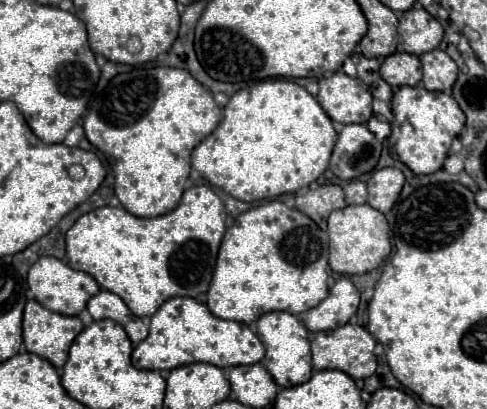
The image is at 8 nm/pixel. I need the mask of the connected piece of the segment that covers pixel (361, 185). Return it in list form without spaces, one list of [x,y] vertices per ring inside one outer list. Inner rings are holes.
[[[350,181],[350,183],[346,183],[344,185],[344,193],[346,193],[346,203],[350,203],[350,205],[366,203],[366,197],[368,197],[364,181]]]

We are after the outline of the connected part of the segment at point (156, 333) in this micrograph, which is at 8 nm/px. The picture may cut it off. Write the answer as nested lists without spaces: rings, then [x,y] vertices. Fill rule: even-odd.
[[[172,297],[152,315],[148,337],[132,351],[132,365],[136,369],[170,371],[190,363],[210,363],[216,367],[252,365],[262,357],[264,345],[250,327],[214,317],[204,303],[192,297]]]

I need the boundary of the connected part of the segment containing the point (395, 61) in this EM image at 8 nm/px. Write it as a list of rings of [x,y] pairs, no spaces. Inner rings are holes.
[[[406,51],[392,53],[384,59],[384,63],[380,67],[380,75],[392,87],[418,85],[422,81],[420,59],[416,55],[406,53]]]

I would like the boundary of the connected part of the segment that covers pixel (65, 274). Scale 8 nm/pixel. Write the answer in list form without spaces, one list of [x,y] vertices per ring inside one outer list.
[[[40,257],[28,271],[28,287],[36,295],[36,301],[44,305],[46,309],[52,309],[62,315],[78,315],[90,297],[94,297],[100,291],[100,285],[94,277],[82,271],[74,271],[72,267],[64,265],[56,257]]]

